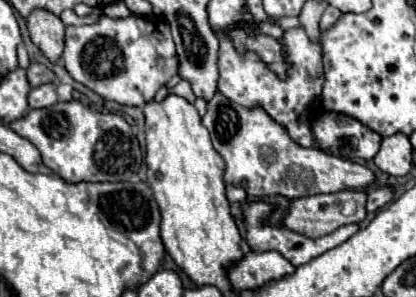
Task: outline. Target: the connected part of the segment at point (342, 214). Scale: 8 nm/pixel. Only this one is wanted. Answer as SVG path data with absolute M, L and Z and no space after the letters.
M340 190L334 194L318 194L310 198L298 198L290 204L282 218L282 224L294 232L306 234L308 238L320 238L334 232L342 224L362 222L366 218L366 192L364 190Z

